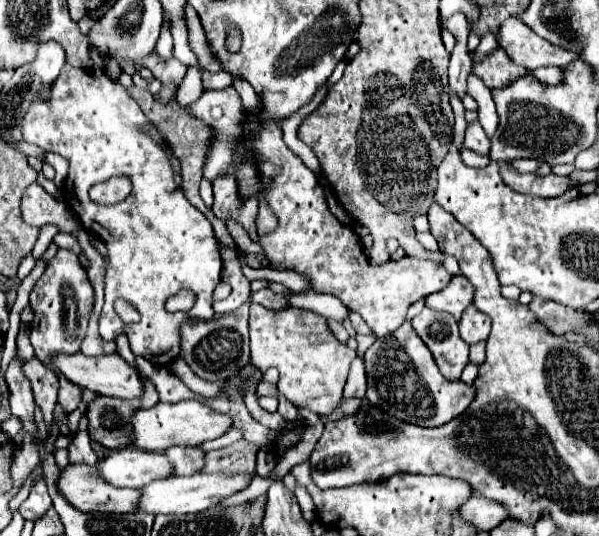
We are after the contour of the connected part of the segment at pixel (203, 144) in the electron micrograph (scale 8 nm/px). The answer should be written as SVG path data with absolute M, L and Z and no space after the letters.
M138 87L128 89L132 93L132 97L136 99L136 103L142 107L144 115L158 127L158 131L162 133L164 141L168 143L168 147L172 149L172 153L180 159L182 165L182 189L186 195L186 185L198 185L200 187L200 179L202 179L202 161L206 161L210 143L212 143L212 131L210 127L206 127L206 123L202 123L200 119L194 119L194 115L190 115L186 111L186 107L180 107L176 97L170 99L170 103L158 103L158 99L152 97L150 91L142 91Z

